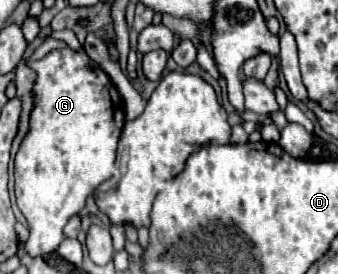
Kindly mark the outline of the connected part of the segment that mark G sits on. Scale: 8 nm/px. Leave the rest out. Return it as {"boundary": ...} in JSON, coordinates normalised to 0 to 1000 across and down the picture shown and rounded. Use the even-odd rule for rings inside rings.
{"boundary":[[[172,175],[136,212],[95,226],[107,255],[101,292],[101,394],[89,409],[83,482],[47,555],[47,745],[77,788],[89,869],[77,876],[77,920],[89,934],[124,934],[160,920],[189,876],[195,810],[254,752],[254,723],[331,642],[349,496],[367,467],[367,387],[343,314],[296,255],[296,241],[254,197],[249,175]]]}

